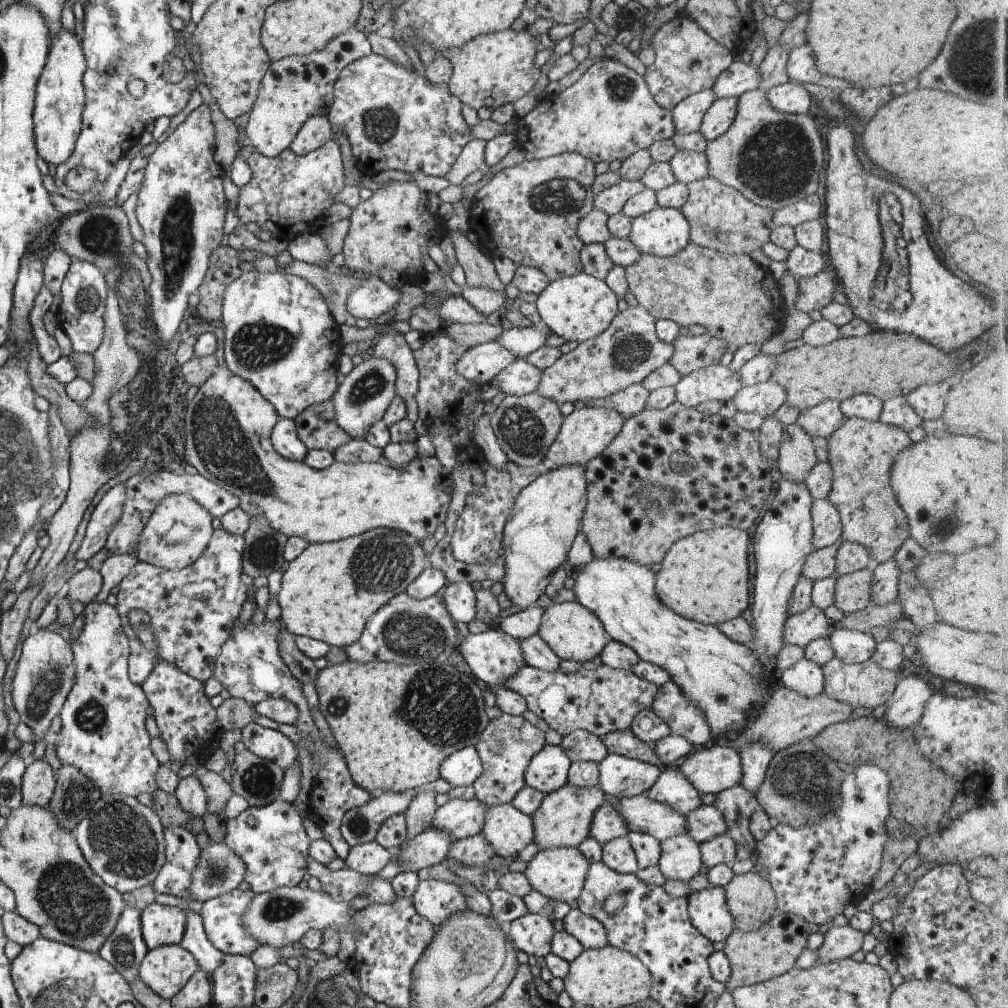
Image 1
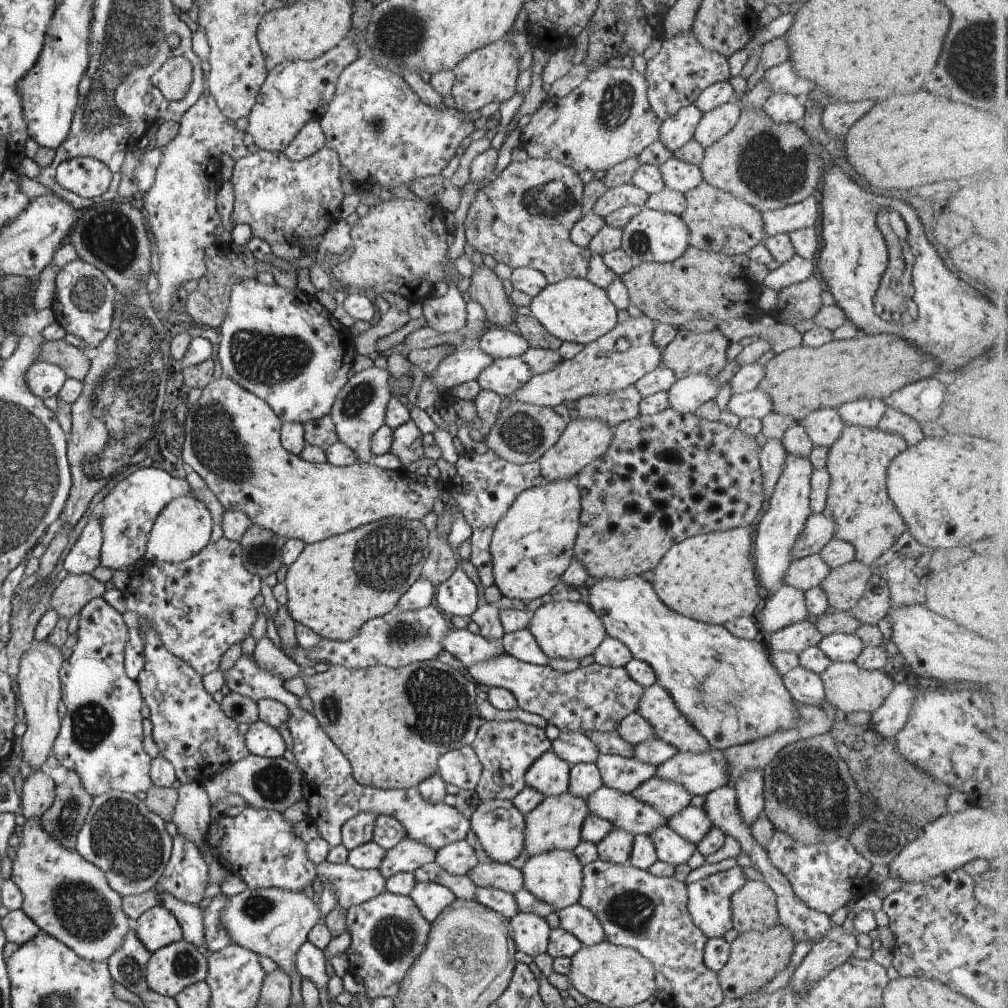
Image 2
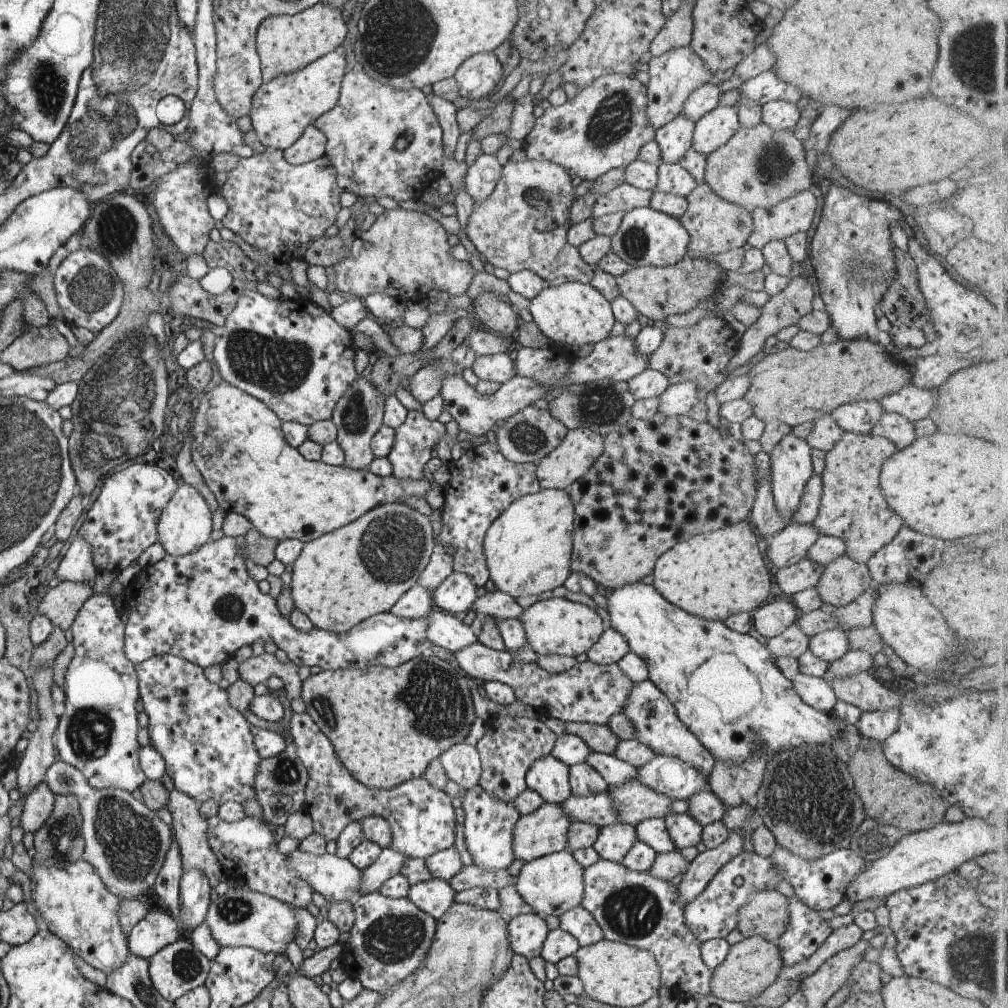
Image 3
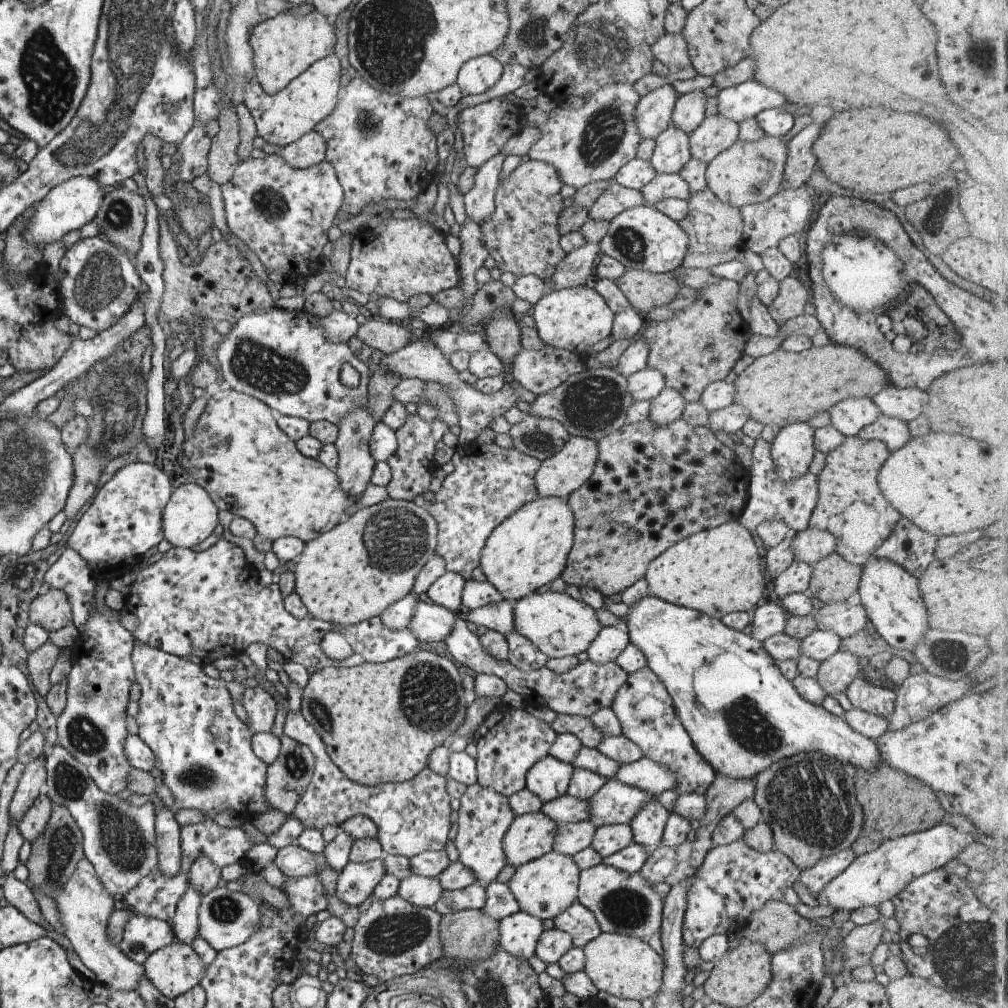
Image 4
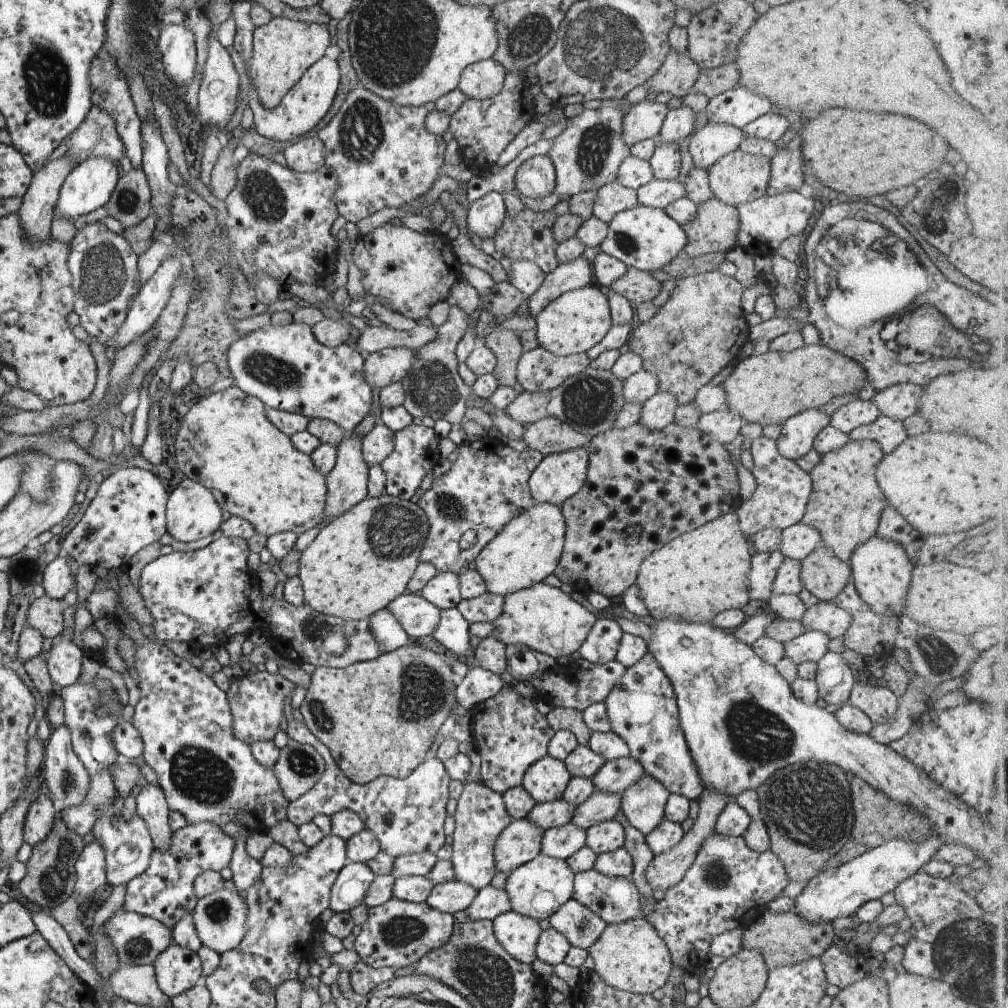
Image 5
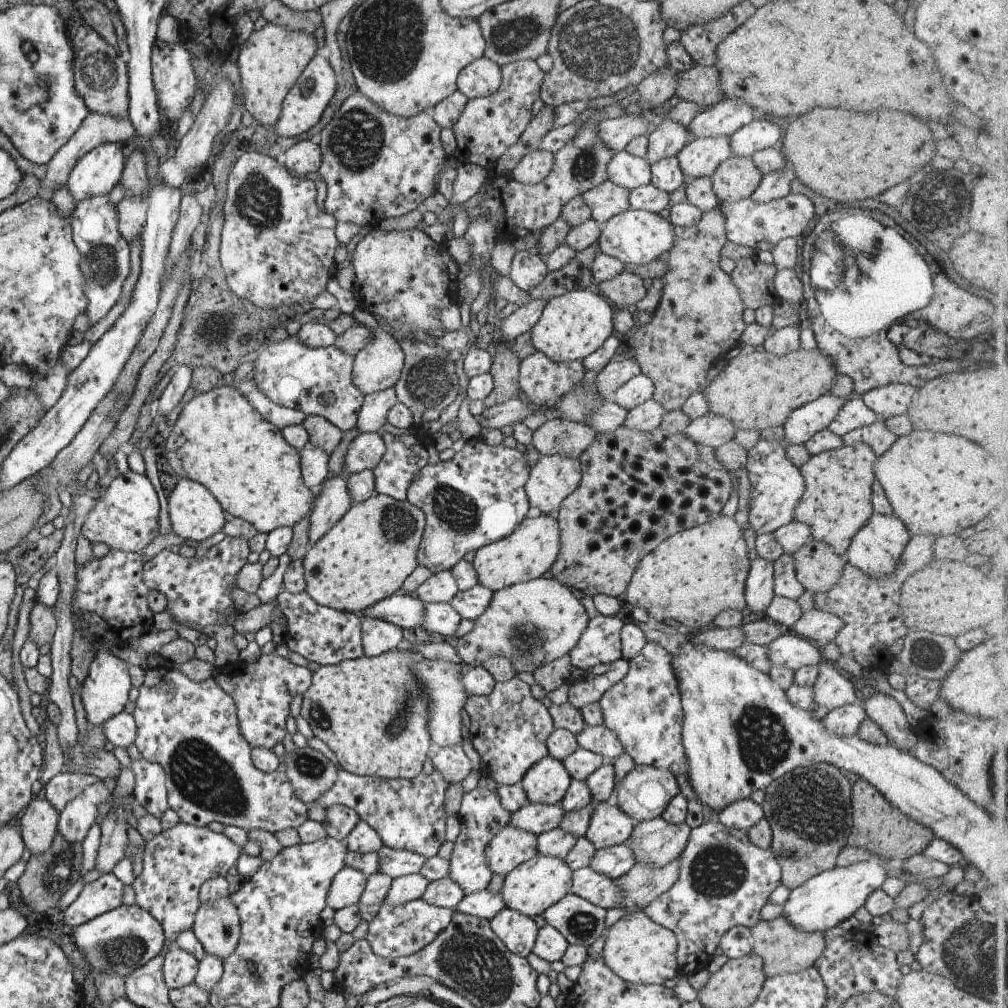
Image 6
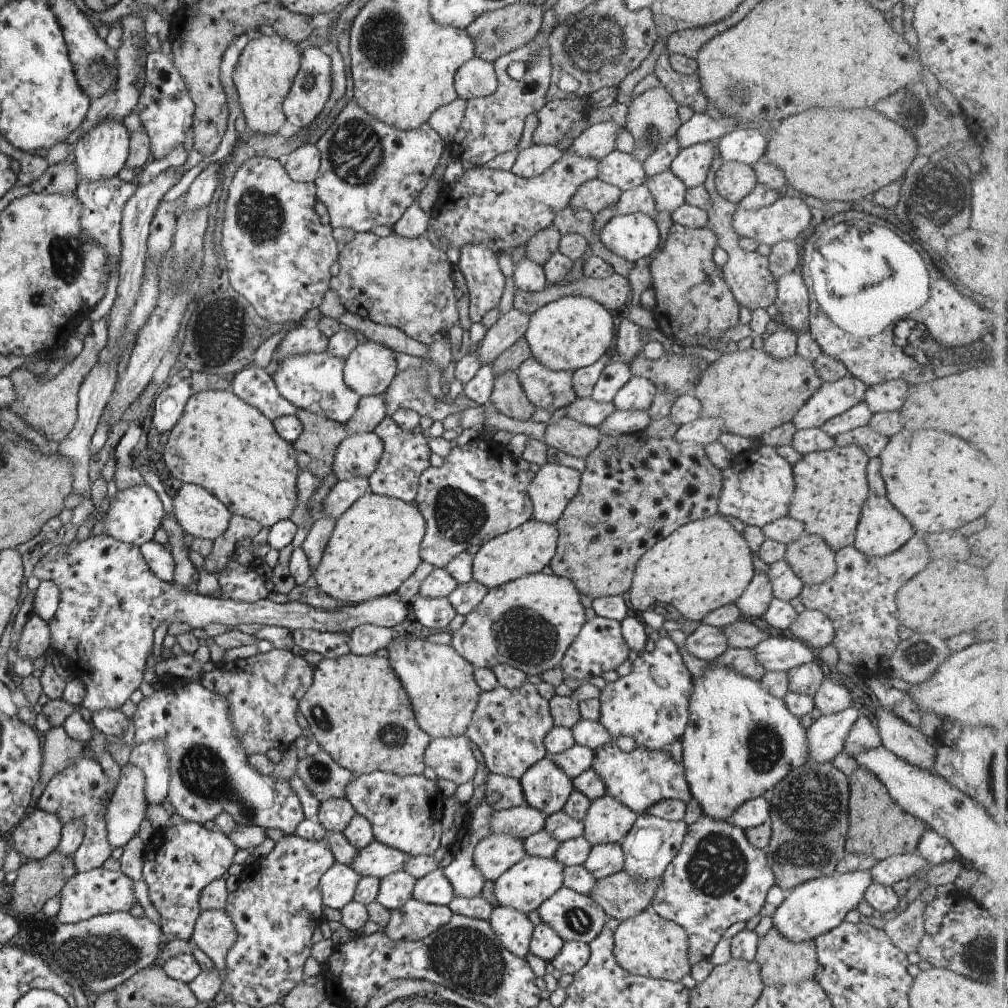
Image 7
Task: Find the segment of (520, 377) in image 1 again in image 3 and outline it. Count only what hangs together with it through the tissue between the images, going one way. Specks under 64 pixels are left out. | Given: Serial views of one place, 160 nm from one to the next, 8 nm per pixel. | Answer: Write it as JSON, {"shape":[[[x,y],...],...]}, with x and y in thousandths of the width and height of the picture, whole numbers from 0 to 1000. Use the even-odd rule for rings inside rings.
{"shape":[[[504,348],[473,354],[468,367],[476,378],[488,378],[495,382],[513,371],[510,354]]]}

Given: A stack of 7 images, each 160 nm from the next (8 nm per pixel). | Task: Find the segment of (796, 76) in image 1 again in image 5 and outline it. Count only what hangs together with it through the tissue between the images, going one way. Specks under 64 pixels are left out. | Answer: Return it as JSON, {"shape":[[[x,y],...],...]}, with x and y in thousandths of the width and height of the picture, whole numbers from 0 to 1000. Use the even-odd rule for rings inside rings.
{"shape":[[[731,85],[704,98],[699,111],[703,122],[719,122],[738,128],[744,121],[764,112],[767,107],[762,97]]]}

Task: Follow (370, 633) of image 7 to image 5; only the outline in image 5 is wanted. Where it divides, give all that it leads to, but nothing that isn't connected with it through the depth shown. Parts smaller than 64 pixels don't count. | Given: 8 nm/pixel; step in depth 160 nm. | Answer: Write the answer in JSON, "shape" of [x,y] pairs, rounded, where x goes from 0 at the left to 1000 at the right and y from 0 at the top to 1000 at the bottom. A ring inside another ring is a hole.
{"shape":[[[380,604],[373,607],[365,615],[366,625],[371,629],[379,648],[394,645],[407,637],[405,629],[387,605]]]}

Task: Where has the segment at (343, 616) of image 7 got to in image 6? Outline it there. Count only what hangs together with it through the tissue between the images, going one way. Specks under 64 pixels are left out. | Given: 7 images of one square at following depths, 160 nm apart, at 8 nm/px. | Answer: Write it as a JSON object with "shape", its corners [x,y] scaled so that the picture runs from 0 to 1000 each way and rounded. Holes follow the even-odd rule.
{"shape":[[[109,546],[101,554],[91,554],[83,562],[75,563],[75,585],[71,597],[72,620],[85,621],[83,633],[91,642],[92,656],[89,668],[81,679],[81,696],[85,704],[87,717],[102,719],[109,712],[116,711],[123,705],[127,696],[129,679],[129,639],[138,639],[139,631],[151,617],[151,607],[147,601],[149,583],[143,577],[143,560],[139,549],[123,546]],[[396,586],[366,601],[358,611],[385,616],[398,624],[412,623],[420,619],[422,598],[415,592]],[[115,641],[120,646],[117,655],[111,651],[109,643]]]}

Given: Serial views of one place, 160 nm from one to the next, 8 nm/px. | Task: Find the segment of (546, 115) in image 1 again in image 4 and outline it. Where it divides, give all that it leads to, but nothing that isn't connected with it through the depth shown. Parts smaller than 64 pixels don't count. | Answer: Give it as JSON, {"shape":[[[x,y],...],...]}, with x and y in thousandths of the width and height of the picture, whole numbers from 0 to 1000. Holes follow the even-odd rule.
{"shape":[[[607,82],[581,96],[577,107],[569,109],[554,105],[546,112],[546,118],[536,127],[537,136],[531,144],[528,144],[522,156],[547,163],[552,168],[558,183],[569,185],[572,188],[583,182],[609,179],[617,164],[632,155],[632,145],[637,137],[630,124],[629,110],[635,98],[629,84]]]}

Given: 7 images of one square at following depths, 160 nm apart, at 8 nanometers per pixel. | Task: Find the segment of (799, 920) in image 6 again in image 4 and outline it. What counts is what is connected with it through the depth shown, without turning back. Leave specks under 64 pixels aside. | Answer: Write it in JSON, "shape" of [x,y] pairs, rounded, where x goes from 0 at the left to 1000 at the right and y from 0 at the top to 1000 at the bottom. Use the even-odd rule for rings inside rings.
{"shape":[[[934,817],[918,824],[880,833],[866,844],[850,848],[835,867],[826,871],[819,881],[811,887],[810,892],[813,899],[825,899],[829,904],[845,905],[855,900],[870,900],[875,895],[885,893],[890,887],[894,887],[903,874],[923,864],[933,862],[941,853],[948,852],[949,847],[957,839],[968,833],[979,834],[967,822],[959,827],[943,818]]]}

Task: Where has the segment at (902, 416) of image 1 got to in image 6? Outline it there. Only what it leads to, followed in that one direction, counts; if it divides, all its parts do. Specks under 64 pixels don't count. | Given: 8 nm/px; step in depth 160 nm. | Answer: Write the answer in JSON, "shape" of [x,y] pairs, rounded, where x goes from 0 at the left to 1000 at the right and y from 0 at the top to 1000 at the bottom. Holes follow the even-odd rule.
{"shape":[[[871,414],[865,421],[853,424],[835,432],[837,441],[859,439],[869,452],[875,452],[889,438],[890,433],[879,423],[879,416]]]}

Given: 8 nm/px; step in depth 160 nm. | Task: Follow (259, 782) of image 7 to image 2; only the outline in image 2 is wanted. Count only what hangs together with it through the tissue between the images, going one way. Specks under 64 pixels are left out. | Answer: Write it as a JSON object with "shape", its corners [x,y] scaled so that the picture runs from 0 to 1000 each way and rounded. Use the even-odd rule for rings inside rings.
{"shape":[[[141,615],[141,633],[145,635],[145,662],[136,677],[140,679],[141,689],[144,690],[145,700],[149,703],[149,715],[153,719],[151,732],[155,735],[160,750],[173,760],[175,773],[181,778],[203,778],[210,770],[220,768],[236,754],[249,749],[243,740],[242,729],[236,726],[235,717],[221,708],[219,698],[202,685],[199,670],[193,667],[188,659],[165,644],[153,621],[149,621],[149,617],[145,615]]]}

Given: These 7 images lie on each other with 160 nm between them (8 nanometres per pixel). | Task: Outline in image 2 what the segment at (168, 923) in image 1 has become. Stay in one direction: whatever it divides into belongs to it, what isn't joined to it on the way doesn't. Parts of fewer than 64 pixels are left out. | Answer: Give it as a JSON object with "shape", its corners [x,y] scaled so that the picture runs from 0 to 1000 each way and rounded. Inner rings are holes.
{"shape":[[[160,896],[143,905],[132,917],[137,932],[144,937],[150,948],[162,939],[182,934],[177,913]]]}

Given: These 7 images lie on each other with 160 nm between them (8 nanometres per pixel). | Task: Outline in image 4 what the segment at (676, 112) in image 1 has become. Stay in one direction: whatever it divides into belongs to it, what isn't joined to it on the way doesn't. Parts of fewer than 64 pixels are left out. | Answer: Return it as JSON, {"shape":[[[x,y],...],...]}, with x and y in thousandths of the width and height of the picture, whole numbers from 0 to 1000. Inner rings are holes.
{"shape":[[[667,122],[650,137],[645,161],[652,173],[673,172],[686,158],[684,133]]]}

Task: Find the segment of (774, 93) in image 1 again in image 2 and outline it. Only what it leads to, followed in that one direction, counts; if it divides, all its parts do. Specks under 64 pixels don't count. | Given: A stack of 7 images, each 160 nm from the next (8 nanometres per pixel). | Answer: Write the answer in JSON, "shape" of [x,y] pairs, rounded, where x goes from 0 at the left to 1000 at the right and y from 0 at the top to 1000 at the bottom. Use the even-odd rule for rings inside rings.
{"shape":[[[774,91],[765,93],[757,109],[772,123],[792,122],[799,113],[797,98],[786,93],[774,93]]]}

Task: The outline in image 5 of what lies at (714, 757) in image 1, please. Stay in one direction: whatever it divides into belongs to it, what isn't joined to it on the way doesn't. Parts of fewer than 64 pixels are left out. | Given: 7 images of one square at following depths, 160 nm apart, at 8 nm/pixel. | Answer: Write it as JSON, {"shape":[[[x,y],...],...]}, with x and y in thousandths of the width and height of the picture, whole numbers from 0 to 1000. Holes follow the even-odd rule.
{"shape":[[[621,751],[613,754],[601,755],[593,768],[587,772],[589,785],[618,787],[621,782],[625,782],[629,776],[633,776],[640,767],[639,762],[633,754]]]}

